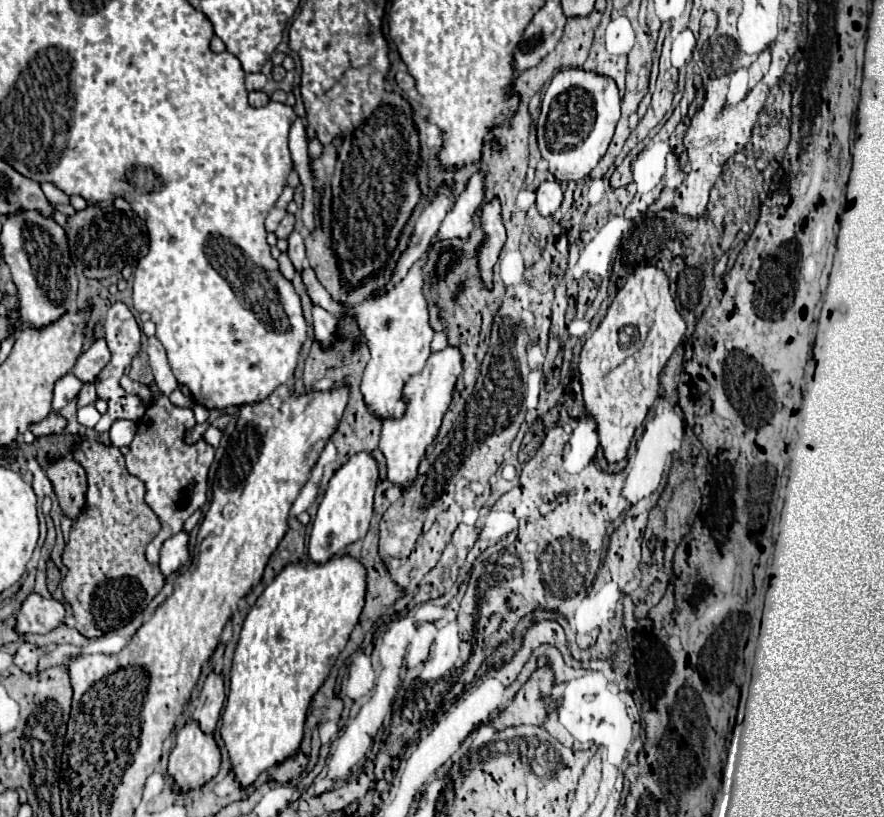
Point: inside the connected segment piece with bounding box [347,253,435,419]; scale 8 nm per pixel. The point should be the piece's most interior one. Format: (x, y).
(396, 325)

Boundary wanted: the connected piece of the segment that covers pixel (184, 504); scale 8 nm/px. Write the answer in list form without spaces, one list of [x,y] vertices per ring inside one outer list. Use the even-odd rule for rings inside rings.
[[[155,381],[149,383],[149,389],[153,393],[153,401],[147,407],[143,419],[137,423],[137,435],[129,445],[131,451],[125,455],[125,461],[127,471],[145,483],[145,501],[161,521],[161,531],[147,545],[147,561],[157,565],[163,541],[179,533],[183,523],[207,501],[207,473],[213,461],[213,447],[205,439],[187,445],[183,441],[183,435],[187,429],[195,427],[193,411],[187,407],[173,405],[169,397],[159,391]]]

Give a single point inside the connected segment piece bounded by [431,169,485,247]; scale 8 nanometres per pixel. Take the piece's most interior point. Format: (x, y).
(458, 224)

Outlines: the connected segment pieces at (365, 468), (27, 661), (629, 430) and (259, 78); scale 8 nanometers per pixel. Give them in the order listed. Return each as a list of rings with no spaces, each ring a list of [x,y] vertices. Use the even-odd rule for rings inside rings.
[[[355,453],[345,465],[341,465],[327,483],[325,495],[317,509],[309,537],[309,557],[315,563],[325,563],[333,555],[341,553],[349,543],[361,539],[373,515],[373,495],[379,481],[379,463],[369,453]]]
[[[23,643],[19,649],[17,649],[17,653],[15,653],[15,657],[13,657],[13,663],[17,665],[17,667],[21,667],[25,673],[33,673],[33,671],[37,671],[37,647],[33,645],[33,643]]]
[[[657,267],[635,269],[635,273],[631,273],[625,285],[617,291],[605,319],[585,341],[577,363],[585,411],[597,423],[599,445],[603,449],[603,457],[607,459],[607,463],[617,463],[625,459],[637,426],[643,423],[647,411],[653,407],[659,395],[659,379],[665,369],[665,363],[681,343],[683,335],[685,335],[685,321],[679,315],[677,305],[669,293],[667,275]]]
[[[249,73],[245,77],[245,87],[247,87],[247,91],[261,91],[265,87],[265,75]]]

